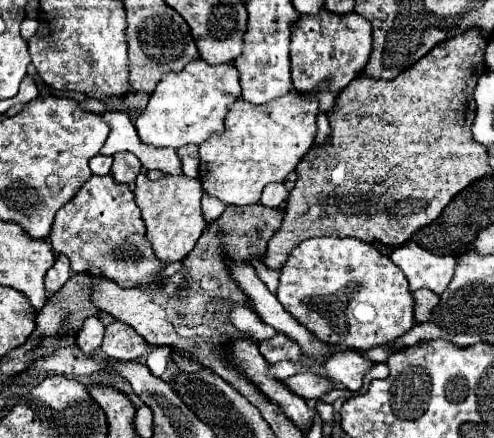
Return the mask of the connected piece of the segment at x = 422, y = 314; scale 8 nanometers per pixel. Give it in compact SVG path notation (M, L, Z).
M413 291L413 313L415 313L415 323L423 323L431 317L431 311L439 303L439 295L433 291Z

